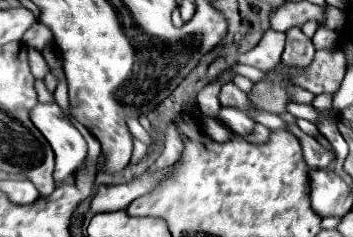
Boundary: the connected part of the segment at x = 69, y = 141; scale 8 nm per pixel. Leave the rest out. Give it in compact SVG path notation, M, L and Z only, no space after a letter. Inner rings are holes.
M56 102L36 104L30 112L30 120L54 150L54 180L68 180L88 154L84 138Z

